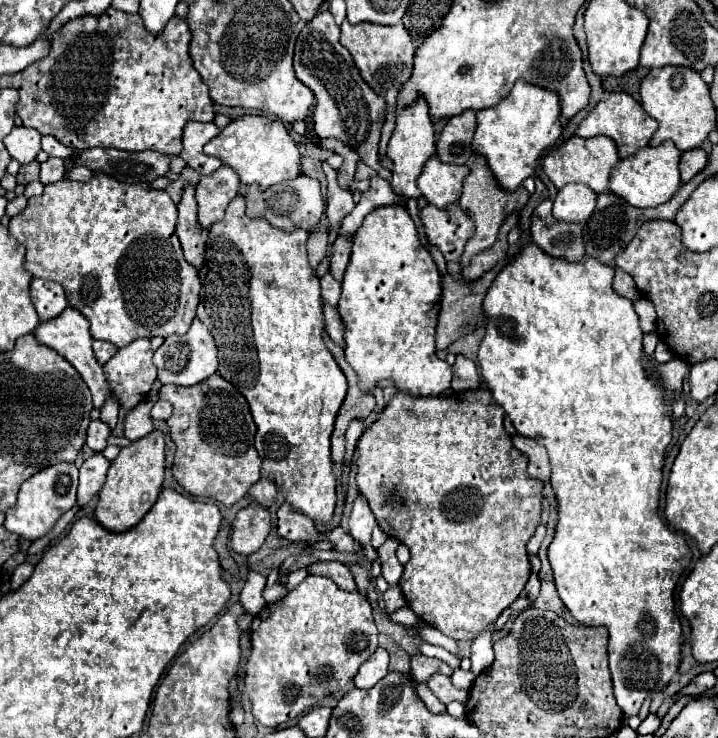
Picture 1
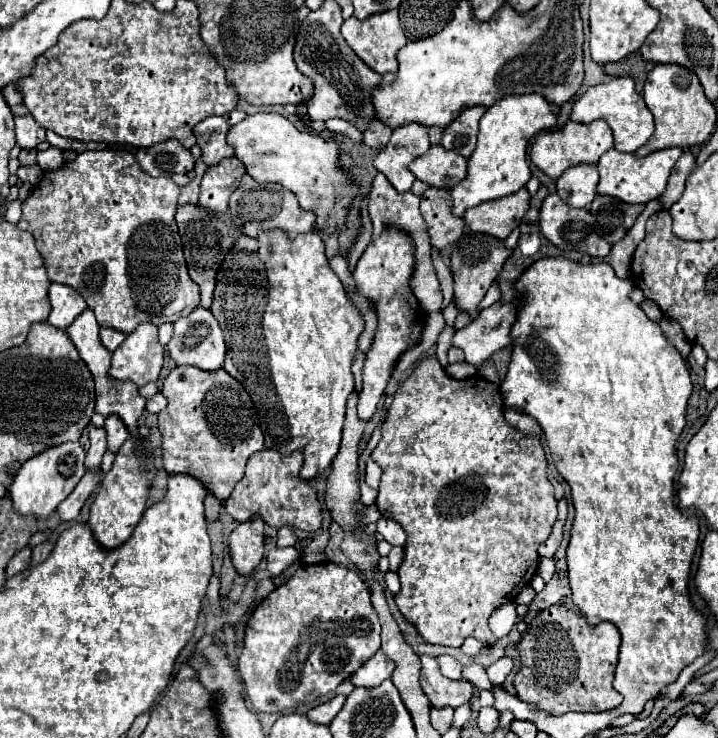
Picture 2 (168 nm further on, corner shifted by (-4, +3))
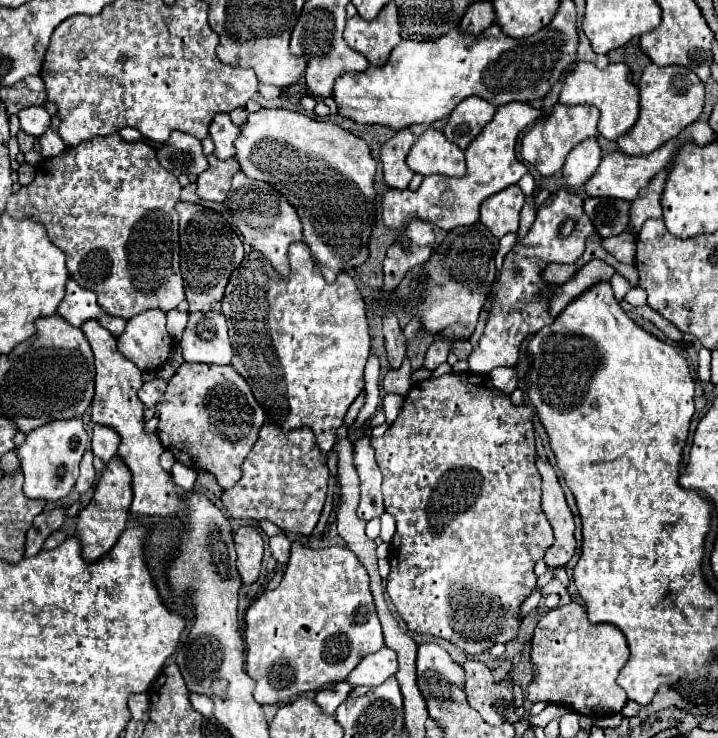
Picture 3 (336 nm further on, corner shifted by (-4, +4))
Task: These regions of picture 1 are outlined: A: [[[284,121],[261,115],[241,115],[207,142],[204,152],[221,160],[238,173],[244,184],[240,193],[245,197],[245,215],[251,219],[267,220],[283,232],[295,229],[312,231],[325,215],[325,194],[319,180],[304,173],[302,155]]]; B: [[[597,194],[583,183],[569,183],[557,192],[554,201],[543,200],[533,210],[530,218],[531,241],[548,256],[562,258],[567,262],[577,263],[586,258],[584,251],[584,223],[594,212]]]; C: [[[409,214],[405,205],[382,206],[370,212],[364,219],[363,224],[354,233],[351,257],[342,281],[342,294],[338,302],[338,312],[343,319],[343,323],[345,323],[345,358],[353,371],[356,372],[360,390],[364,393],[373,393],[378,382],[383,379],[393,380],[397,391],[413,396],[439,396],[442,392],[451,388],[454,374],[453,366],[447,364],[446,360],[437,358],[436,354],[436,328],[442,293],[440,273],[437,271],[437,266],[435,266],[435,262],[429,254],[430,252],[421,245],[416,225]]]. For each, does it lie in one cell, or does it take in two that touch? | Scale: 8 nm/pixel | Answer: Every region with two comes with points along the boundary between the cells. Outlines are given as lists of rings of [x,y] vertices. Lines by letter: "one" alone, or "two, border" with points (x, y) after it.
A: two, border (304, 173), (273, 184), (265, 189), (260, 189), (254, 183), (244, 185)
B: two, border (553, 201), (551, 212), (557, 219), (565, 222), (583, 223)
C: one

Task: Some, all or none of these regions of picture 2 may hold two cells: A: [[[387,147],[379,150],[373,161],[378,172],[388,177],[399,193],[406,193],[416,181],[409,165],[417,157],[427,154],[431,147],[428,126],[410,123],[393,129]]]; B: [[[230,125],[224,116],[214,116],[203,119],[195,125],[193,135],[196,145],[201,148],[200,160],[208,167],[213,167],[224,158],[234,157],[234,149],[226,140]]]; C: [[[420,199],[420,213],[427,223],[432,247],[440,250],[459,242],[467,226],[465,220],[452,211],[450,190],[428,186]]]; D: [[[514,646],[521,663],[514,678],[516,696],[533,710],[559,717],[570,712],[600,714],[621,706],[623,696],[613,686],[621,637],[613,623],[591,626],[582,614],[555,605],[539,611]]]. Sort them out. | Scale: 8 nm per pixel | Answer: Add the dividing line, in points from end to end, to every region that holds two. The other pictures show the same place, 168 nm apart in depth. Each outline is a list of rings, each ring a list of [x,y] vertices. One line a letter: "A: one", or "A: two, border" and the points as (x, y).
A: one
B: one
C: one
D: one

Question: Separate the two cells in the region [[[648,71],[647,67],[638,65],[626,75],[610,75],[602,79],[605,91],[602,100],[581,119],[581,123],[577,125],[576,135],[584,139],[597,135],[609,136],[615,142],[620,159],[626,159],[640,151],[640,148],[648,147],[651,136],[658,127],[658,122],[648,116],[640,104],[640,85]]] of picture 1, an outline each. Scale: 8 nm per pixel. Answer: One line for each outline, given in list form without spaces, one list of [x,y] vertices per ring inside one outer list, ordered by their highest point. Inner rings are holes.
[[[638,65],[626,75],[607,76],[602,79],[603,89],[605,92],[625,92],[630,94],[635,101],[640,102],[640,85],[642,85],[642,78],[648,71],[647,67]]]
[[[605,92],[602,100],[588,113],[577,125],[576,135],[584,139],[597,135],[609,136],[615,142],[620,159],[626,159],[640,151],[640,148],[648,147],[658,127],[658,122],[648,116],[640,102],[625,92]]]

